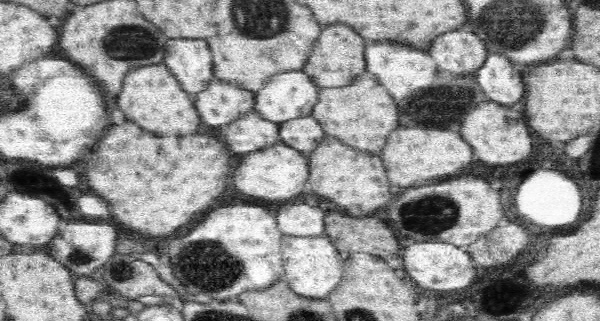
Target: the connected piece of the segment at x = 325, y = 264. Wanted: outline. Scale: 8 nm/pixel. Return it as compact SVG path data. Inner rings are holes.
M283 235L281 251L285 269L284 281L289 283L294 293L302 297L324 299L342 281L343 269L342 263L338 261L339 252L326 235L320 237Z

